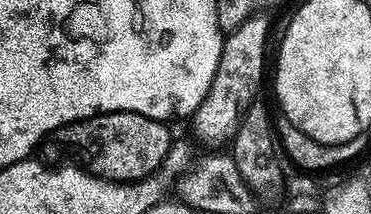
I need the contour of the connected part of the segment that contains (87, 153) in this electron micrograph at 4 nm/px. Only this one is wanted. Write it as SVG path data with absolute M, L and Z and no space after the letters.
M101 112L87 120L78 120L57 128L48 137L54 152L67 156L71 165L105 180L133 182L150 176L164 162L172 143L165 123L135 112Z

